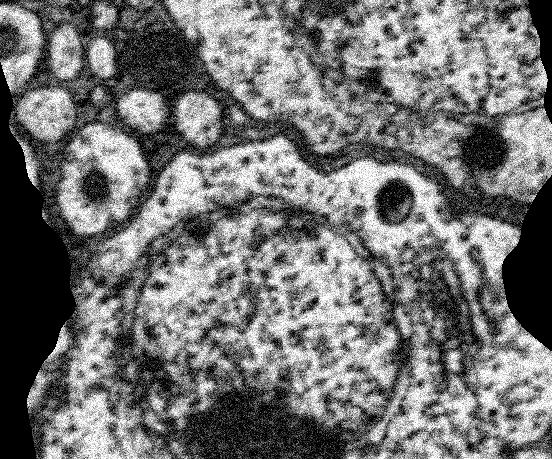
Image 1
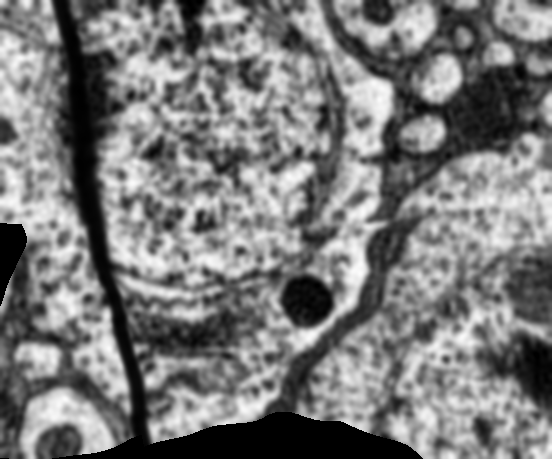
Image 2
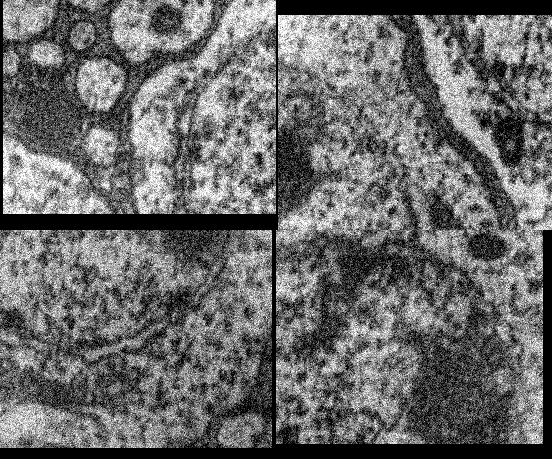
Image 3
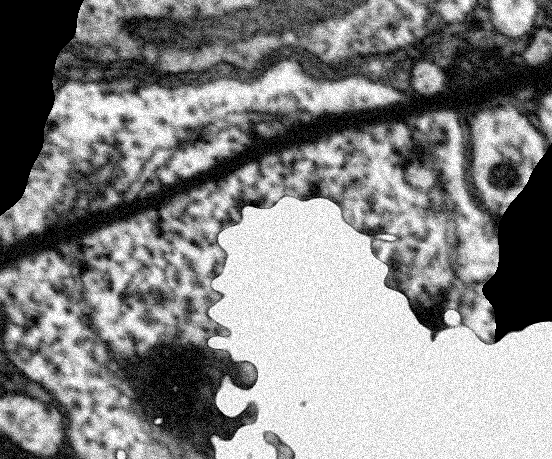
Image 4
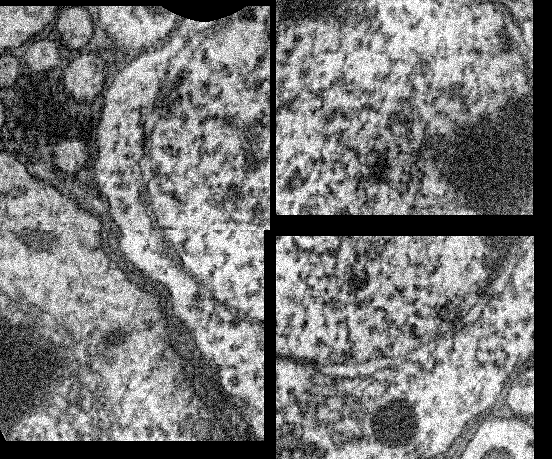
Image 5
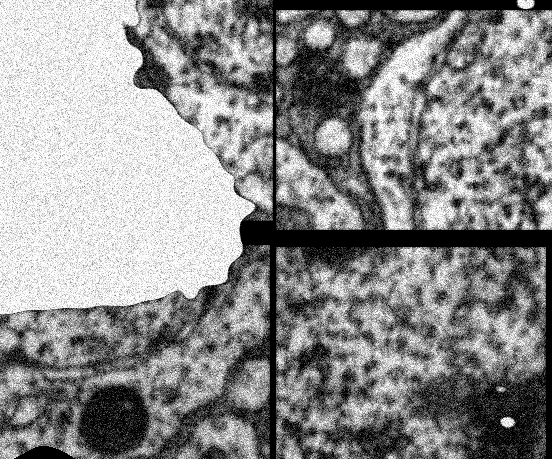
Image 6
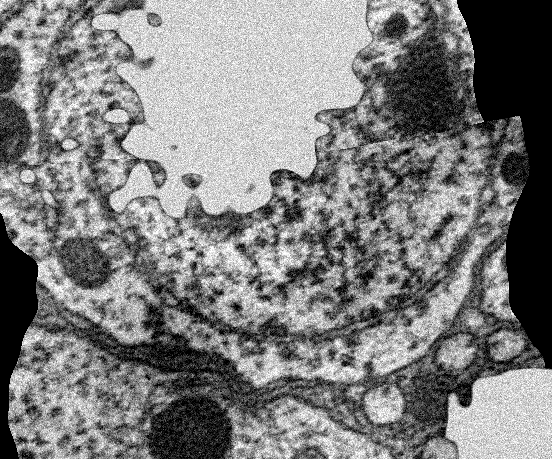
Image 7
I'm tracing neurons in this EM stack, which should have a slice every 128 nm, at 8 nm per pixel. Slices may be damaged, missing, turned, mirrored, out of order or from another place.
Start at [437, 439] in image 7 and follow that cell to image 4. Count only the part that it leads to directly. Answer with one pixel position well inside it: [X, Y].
[513, 12]

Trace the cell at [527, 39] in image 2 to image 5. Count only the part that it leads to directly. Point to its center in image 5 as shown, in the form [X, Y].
[0, 12]

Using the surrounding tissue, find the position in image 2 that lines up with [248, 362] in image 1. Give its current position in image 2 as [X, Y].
[159, 119]

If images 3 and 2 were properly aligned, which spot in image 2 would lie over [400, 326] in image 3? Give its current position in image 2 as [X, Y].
[122, 51]

